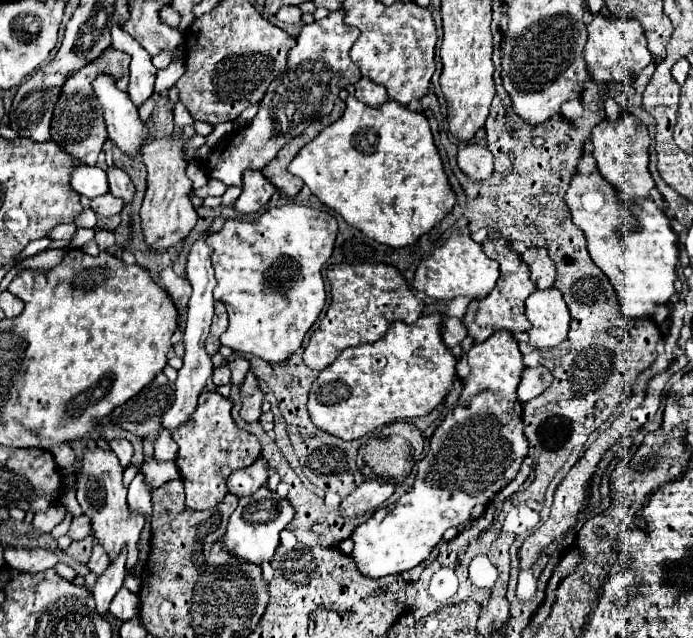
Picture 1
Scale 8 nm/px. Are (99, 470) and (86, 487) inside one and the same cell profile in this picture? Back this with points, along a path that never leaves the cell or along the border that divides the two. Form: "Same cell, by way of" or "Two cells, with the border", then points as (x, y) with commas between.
Same cell, by way of (95, 478)

